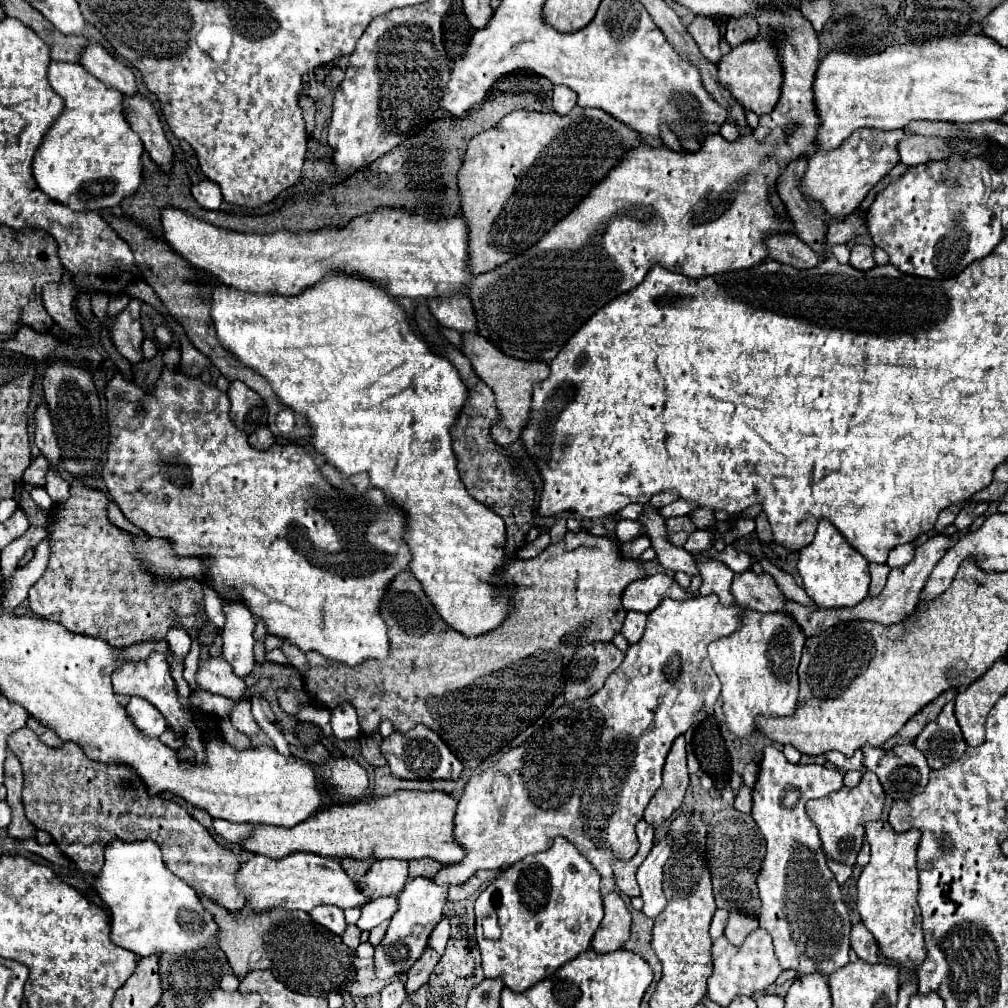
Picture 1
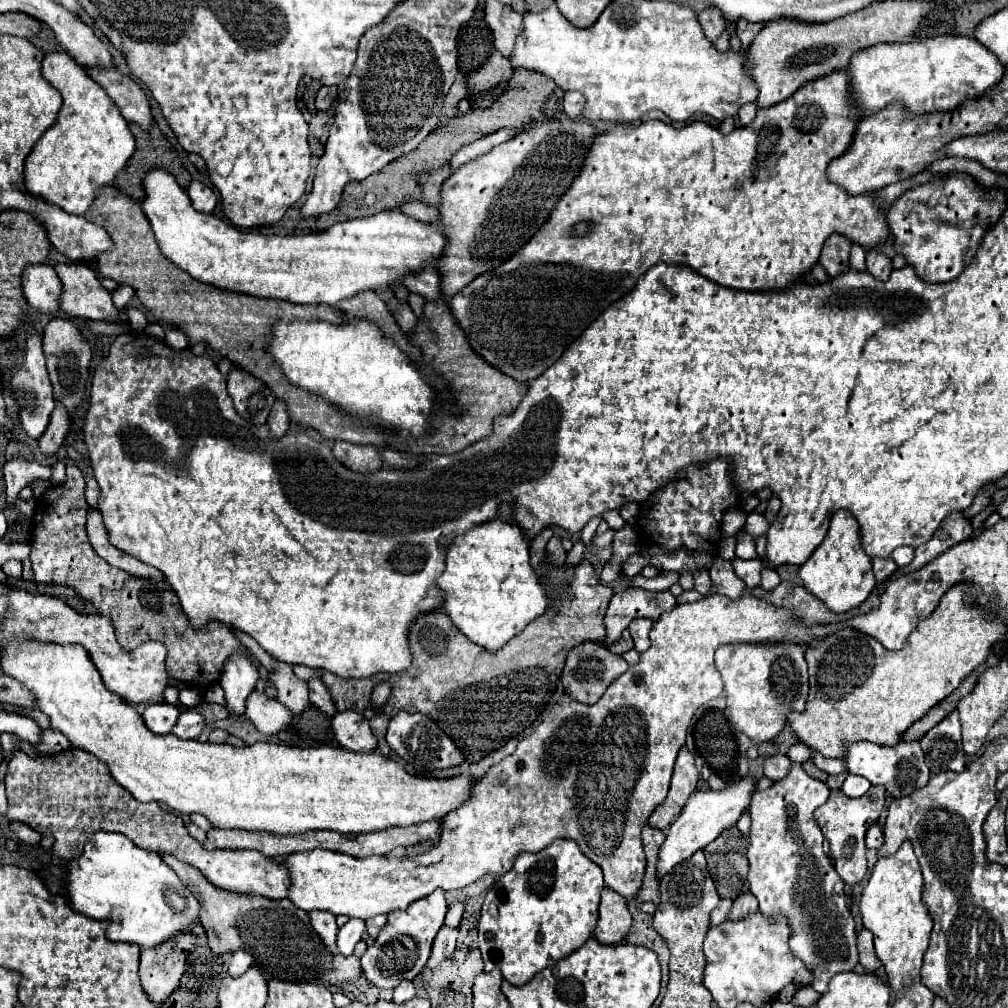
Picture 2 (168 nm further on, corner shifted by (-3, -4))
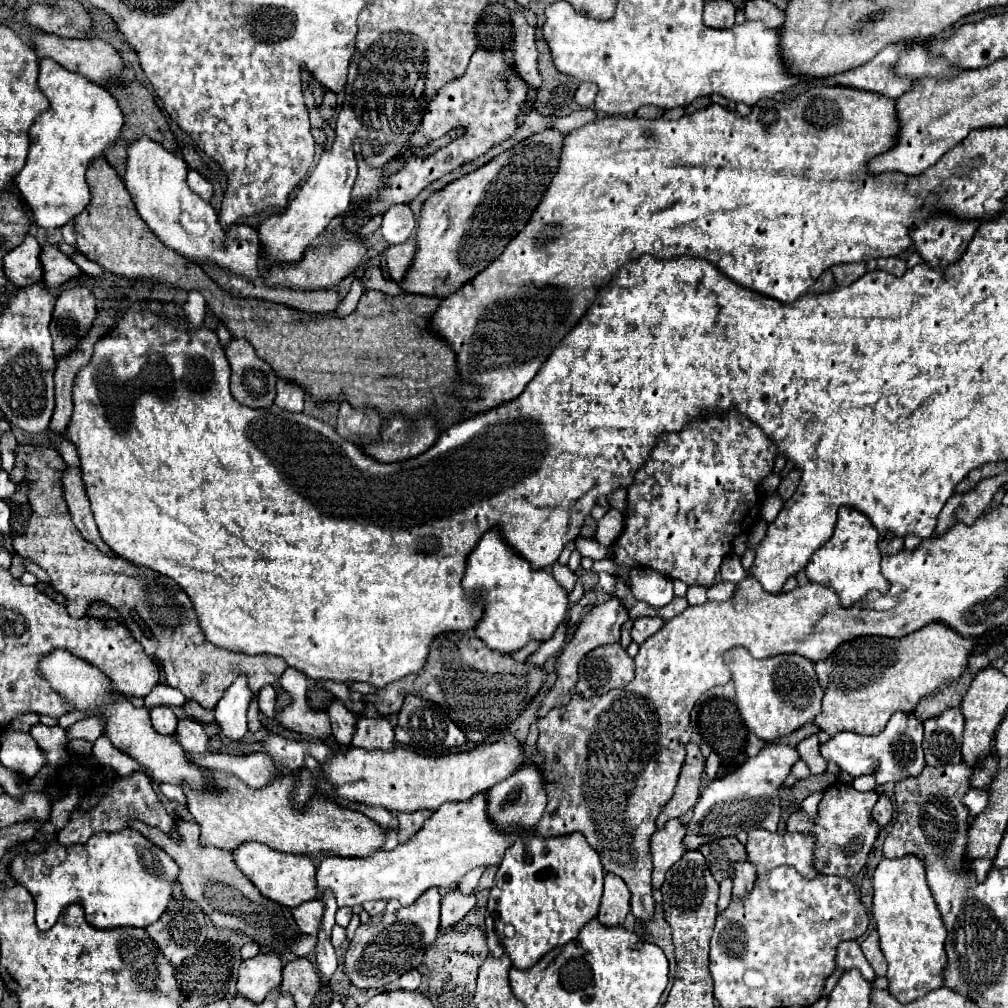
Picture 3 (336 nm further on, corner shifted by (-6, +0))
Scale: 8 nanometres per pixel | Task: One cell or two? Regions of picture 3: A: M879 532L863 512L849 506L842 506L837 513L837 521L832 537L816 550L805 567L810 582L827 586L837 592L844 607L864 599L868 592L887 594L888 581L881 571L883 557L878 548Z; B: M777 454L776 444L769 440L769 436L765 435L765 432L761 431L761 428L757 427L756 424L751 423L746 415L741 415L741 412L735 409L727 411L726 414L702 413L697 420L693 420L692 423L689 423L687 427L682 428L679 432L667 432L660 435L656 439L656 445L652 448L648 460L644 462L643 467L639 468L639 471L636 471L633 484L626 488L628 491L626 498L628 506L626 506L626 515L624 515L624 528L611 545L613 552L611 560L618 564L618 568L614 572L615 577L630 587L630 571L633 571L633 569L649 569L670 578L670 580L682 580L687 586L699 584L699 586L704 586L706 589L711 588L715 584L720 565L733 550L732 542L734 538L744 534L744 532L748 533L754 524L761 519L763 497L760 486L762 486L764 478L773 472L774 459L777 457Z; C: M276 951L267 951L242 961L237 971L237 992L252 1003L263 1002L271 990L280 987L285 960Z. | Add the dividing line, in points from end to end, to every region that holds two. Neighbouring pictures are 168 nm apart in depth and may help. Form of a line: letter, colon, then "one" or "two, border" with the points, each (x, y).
A: one
B: one
C: one

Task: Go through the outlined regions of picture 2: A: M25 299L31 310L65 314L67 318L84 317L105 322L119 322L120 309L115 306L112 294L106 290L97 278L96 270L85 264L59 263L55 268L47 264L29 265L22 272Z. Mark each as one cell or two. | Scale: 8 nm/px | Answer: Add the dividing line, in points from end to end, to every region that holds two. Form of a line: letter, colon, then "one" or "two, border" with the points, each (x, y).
A: two, border (54, 268), (62, 287), (59, 299), (61, 313)

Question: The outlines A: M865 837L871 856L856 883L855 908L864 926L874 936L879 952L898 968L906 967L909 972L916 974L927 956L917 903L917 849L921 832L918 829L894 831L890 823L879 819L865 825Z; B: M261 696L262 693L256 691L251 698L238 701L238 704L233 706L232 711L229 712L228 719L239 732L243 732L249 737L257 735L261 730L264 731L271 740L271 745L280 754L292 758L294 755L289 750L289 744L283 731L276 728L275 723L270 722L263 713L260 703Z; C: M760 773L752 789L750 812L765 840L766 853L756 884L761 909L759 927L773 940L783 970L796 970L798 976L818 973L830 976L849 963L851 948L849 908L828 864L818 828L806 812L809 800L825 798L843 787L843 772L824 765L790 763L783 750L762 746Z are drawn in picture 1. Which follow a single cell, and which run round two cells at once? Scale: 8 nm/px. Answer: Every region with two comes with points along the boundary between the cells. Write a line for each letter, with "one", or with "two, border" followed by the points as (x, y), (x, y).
A: one
B: two, border (249, 699), (253, 718), (262, 729)
C: one

